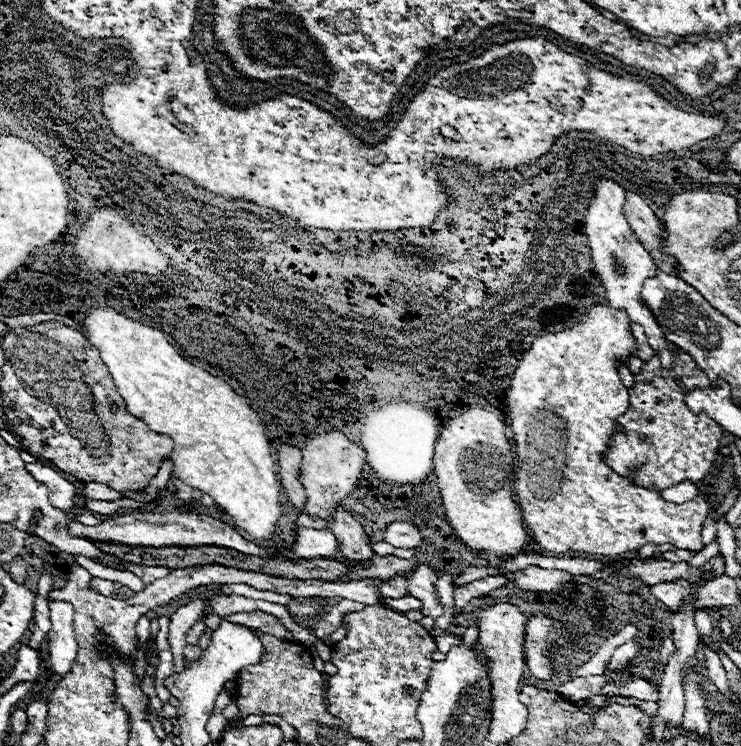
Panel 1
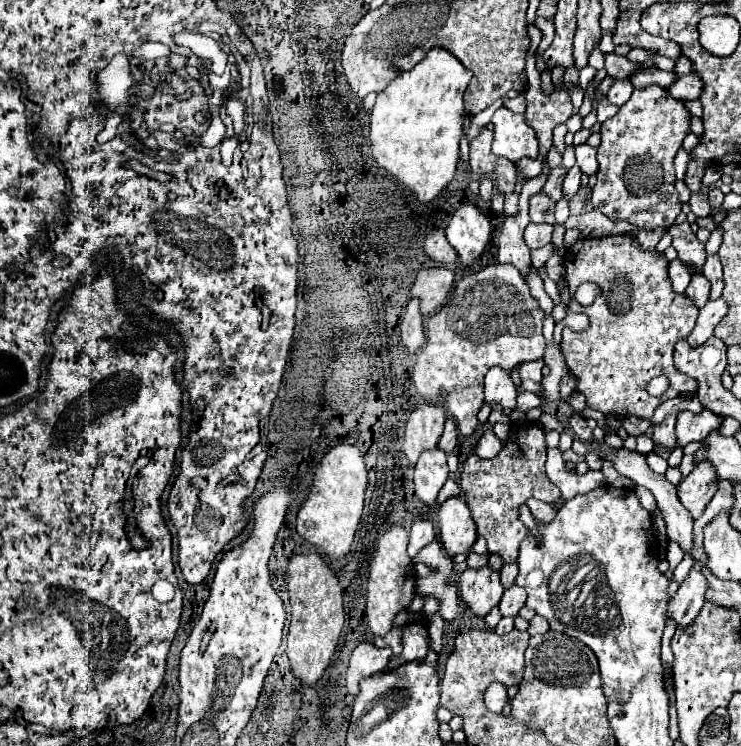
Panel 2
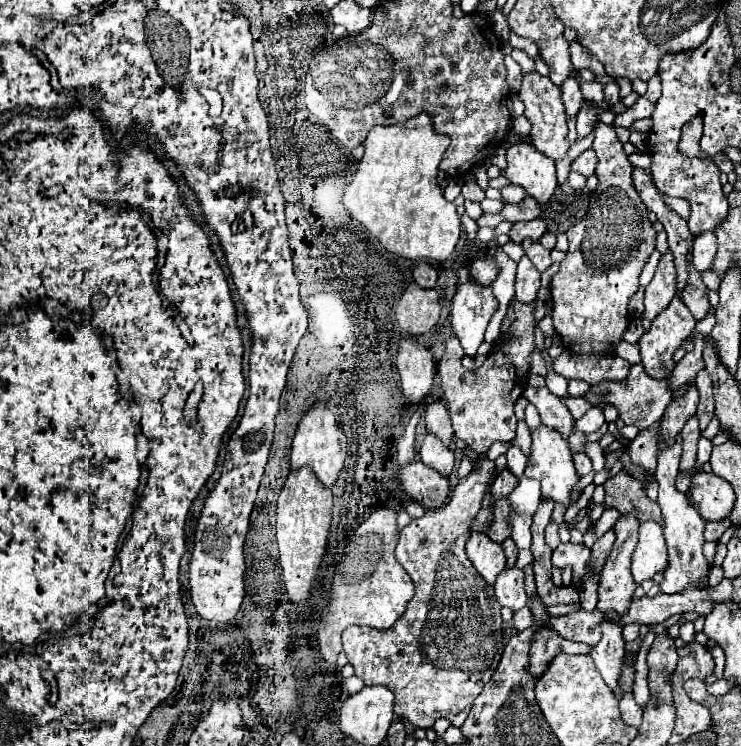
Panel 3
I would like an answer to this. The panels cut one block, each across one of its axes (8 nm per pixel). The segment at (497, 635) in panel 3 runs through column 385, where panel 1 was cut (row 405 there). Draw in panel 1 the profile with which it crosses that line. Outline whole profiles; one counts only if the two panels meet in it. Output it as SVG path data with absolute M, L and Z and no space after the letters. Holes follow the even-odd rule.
M680 352L676 368L668 378L662 376L662 366L658 356L644 362L644 372L634 376L634 388L630 388L630 408L628 414L618 418L618 424L624 426L624 434L616 434L610 442L606 464L618 474L626 474L632 466L642 466L638 472L638 484L656 486L666 490L678 482L702 480L720 448L724 436L722 428L708 418L706 414L692 414L684 404L682 386L672 378L680 376L688 388L708 386L708 376L696 366L690 354Z

